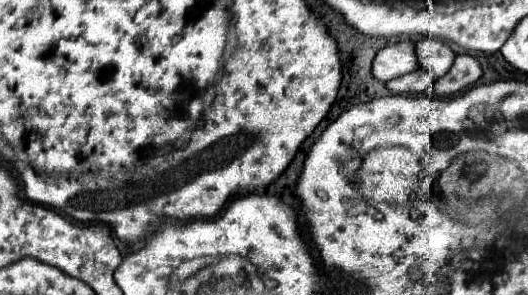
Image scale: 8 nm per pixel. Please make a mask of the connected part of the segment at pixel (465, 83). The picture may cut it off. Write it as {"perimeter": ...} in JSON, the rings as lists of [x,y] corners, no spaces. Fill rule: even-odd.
{"perimeter":[[[459,54],[449,68],[445,76],[435,80],[435,92],[437,96],[453,96],[457,92],[463,92],[465,88],[473,86],[481,78],[483,70],[477,58],[469,54]]]}

